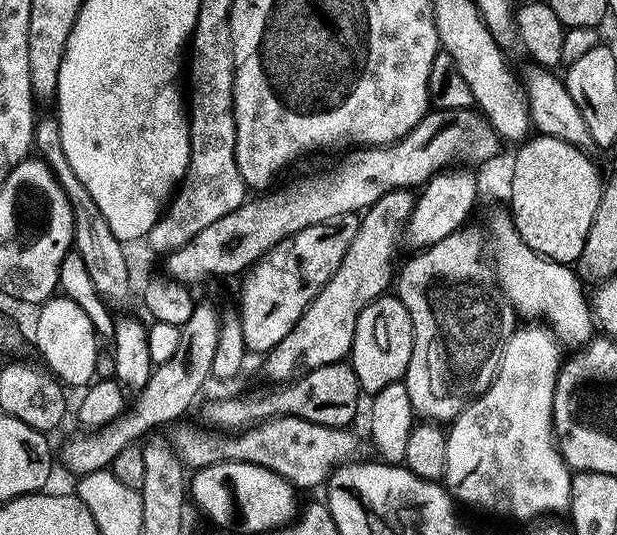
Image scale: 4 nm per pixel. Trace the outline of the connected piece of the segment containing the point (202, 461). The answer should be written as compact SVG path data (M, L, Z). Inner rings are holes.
M279 416L239 431L237 434L179 425L172 446L189 469L197 470L222 460L260 465L280 474L295 489L321 487L339 465L353 461L360 440L351 429L320 426L294 416Z

